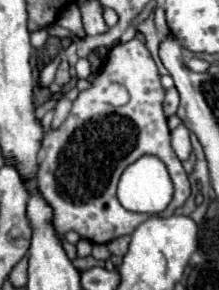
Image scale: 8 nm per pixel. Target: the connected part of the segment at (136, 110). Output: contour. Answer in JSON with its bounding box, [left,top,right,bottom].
[36,39,190,255]

